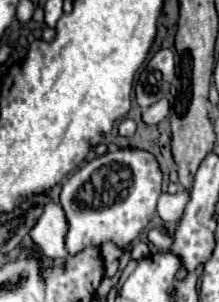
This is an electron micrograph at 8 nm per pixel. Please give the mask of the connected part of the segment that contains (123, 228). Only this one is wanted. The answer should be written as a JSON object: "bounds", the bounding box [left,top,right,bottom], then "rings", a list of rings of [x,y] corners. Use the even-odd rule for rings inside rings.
{"bounds":[60,147,162,257],"rings":[[[120,147],[114,153],[106,153],[102,157],[92,159],[86,163],[80,171],[76,171],[62,187],[60,193],[60,205],[64,207],[66,219],[68,219],[68,235],[66,235],[66,247],[70,257],[82,251],[90,245],[102,245],[104,241],[114,241],[120,247],[126,247],[130,241],[134,241],[140,231],[150,223],[150,219],[156,213],[156,203],[162,193],[162,173],[158,167],[158,161],[152,153],[138,149],[138,147]]]}

